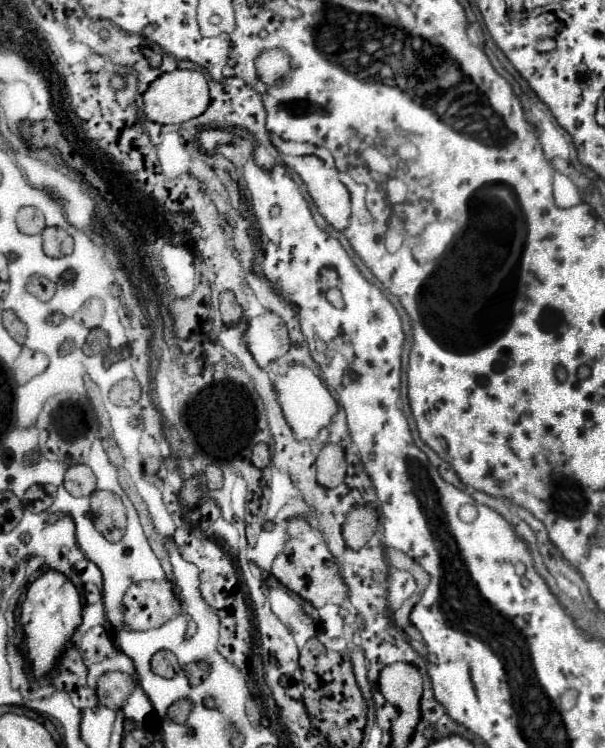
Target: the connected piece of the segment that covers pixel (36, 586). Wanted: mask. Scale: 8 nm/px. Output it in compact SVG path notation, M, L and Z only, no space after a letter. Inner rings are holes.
M46 570L40 578L36 578L30 584L26 598L20 606L20 624L22 624L24 642L28 648L26 658L28 658L36 678L48 676L52 672L58 658L66 650L74 630L82 624L80 612L82 612L80 594L64 574L60 574L56 570Z

